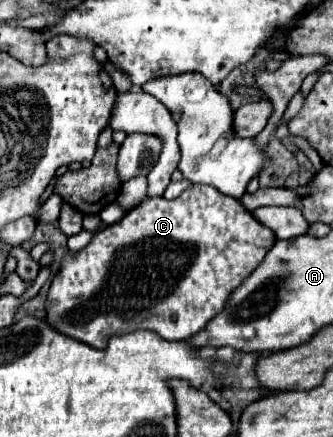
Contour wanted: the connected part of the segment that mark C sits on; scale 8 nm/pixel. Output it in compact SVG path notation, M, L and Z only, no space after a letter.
M193 185L189 187L181 197L177 199L163 199L163 197L151 197L151 199L143 199L139 205L135 205L131 211L127 211L123 215L121 221L109 225L105 231L97 233L91 243L81 249L79 253L67 253L63 263L61 263L61 271L55 275L49 295L47 295L47 321L49 325L53 325L57 331L61 331L63 335L69 335L77 341L83 341L91 347L103 349L107 345L107 339L113 335L121 335L121 333L131 333L137 329L151 329L157 331L163 339L167 341L181 341L181 339L189 339L195 333L199 333L201 329L205 329L205 325L219 313L223 311L225 303L229 301L231 293L245 281L245 277L249 273L253 273L257 269L257 265L263 261L265 253L275 245L275 235L269 227L265 227L263 223L259 223L257 219L253 219L253 215L241 205L239 199L227 197L221 191L209 187L209 185Z

